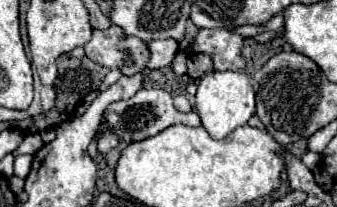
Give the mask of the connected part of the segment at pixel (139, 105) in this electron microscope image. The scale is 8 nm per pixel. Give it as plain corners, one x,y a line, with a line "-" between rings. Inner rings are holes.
160,87
140,89
130,99
110,103
104,111
104,119
110,125
110,129
116,133
116,137
120,141
126,141
126,143
136,143
136,141
144,141
148,137
154,137
154,135
162,133
164,129
168,129
170,125
176,125
176,123
184,123
184,125
192,125
192,127
200,125
200,117
194,111
180,113
172,103
172,93
164,91

